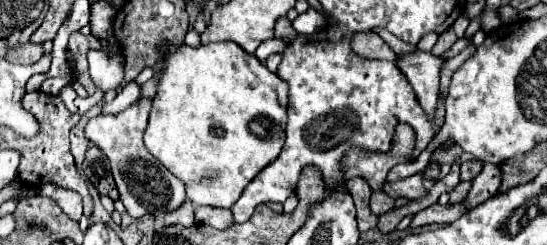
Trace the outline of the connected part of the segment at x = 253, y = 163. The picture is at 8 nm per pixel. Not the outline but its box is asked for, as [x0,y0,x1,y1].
[145,42,289,208]

